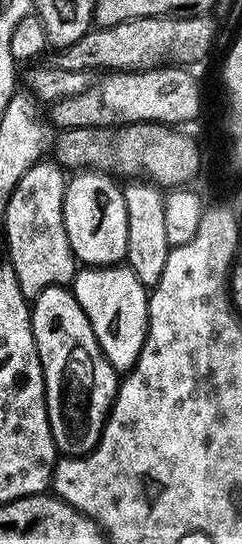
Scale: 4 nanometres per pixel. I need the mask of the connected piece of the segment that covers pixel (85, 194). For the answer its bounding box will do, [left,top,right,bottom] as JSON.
[63,171,127,267]

